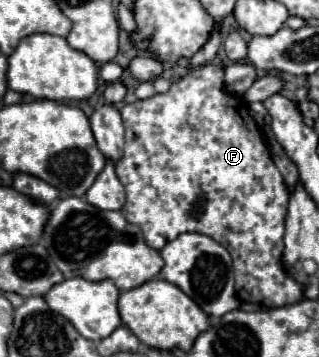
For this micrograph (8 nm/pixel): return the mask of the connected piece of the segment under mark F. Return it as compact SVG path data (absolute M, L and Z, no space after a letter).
M205 64L171 84L169 92L125 104L121 108L121 118L125 126L125 150L123 158L115 164L115 172L125 186L121 214L127 222L143 230L145 242L161 250L167 240L187 230L207 234L221 246L227 246L233 258L235 292L239 300L269 308L281 308L303 300L303 286L299 286L281 264L289 190L269 156L257 124L247 112L247 104L225 92L223 66Z

